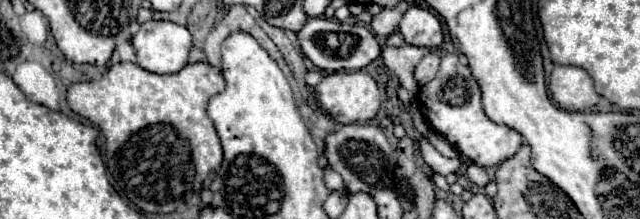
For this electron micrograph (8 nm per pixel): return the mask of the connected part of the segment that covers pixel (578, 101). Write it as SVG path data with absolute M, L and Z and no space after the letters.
M555 65L549 77L549 91L553 101L567 111L589 111L599 101L589 73L573 65Z

